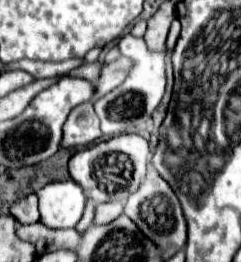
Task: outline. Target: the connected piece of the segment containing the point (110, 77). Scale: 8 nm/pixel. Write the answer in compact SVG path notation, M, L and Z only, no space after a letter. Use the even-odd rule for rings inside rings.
M116 59L110 65L104 65L100 71L100 79L96 81L96 93L92 97L92 101L100 99L102 95L106 95L108 91L116 89L124 79L126 79L126 71L128 71L130 63L126 63L126 59Z

